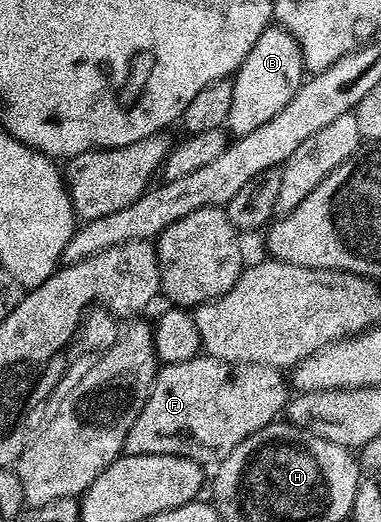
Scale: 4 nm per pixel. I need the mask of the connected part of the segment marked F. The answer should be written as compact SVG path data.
M207 356L161 365L154 388L126 436L124 454L173 454L201 464L219 464L242 440L285 413L290 386L280 374L275 366L233 365Z

